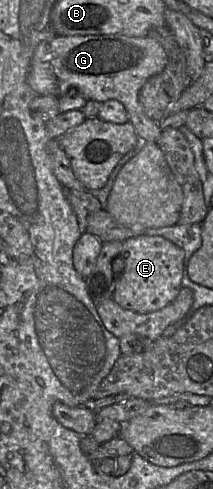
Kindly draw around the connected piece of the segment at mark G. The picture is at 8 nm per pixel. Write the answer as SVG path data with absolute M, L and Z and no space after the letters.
M122 34L88 35L88 36L55 36L40 43L32 57L28 84L37 95L61 97L70 89L77 89L87 100L105 102L110 99L121 102L135 127L141 142L157 141L162 129L159 123L152 120L143 111L139 101L139 91L152 76L160 73L168 61L162 45L151 36L130 37Z

